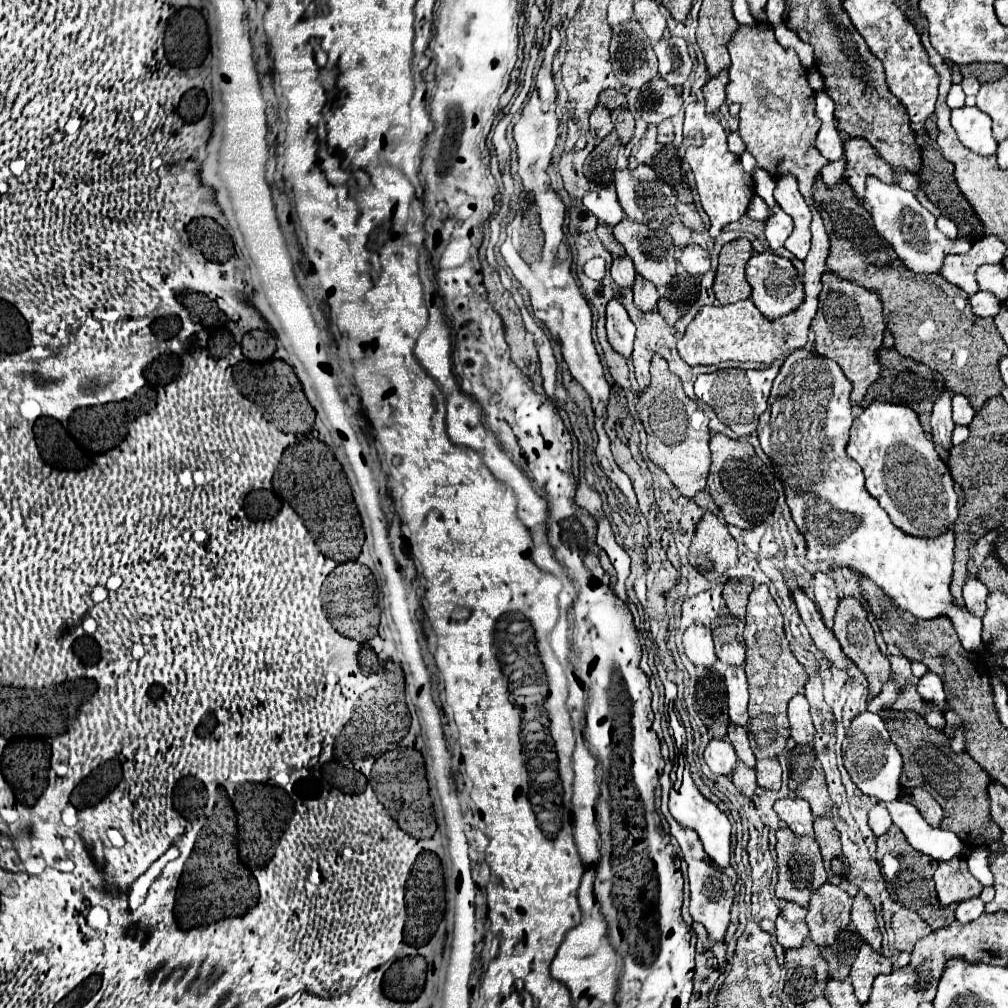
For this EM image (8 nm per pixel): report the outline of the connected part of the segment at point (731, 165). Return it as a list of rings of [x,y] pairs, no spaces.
[[[692,103],[686,107],[684,149],[686,149],[684,159],[694,173],[702,207],[712,221],[710,235],[718,237],[724,225],[738,221],[746,213],[750,199],[754,197],[754,179],[742,169],[740,159],[728,151],[726,131],[720,125],[720,119],[716,115],[710,115],[704,109],[704,105]]]

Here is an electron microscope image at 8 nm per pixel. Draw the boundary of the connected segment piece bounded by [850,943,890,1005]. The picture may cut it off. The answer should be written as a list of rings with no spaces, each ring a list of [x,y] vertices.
[[[864,943],[860,947],[858,957],[852,963],[852,971],[850,971],[850,983],[862,1005],[868,1001],[868,997],[872,993],[872,983],[880,973],[890,973],[890,961],[884,955],[872,951],[872,947],[868,947]]]

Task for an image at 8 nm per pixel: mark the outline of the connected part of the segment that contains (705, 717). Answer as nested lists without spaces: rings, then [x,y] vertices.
[[[708,671],[696,685],[696,713],[708,727],[714,739],[726,739],[728,735],[728,701],[724,679],[718,671]]]

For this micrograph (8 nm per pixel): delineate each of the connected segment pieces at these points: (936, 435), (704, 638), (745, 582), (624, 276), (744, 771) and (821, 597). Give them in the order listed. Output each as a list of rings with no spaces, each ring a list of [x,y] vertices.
[[[946,391],[932,409],[932,441],[934,445],[950,451],[952,449],[952,433],[954,433],[954,421],[952,421],[952,409],[950,409],[950,393]]]
[[[690,625],[684,631],[682,643],[684,643],[686,657],[694,665],[702,665],[706,669],[712,669],[716,665],[718,657],[714,653],[714,643],[712,643],[712,635],[710,635],[708,627],[704,627],[704,625]]]
[[[730,579],[724,585],[722,597],[726,599],[726,605],[734,617],[744,617],[748,595],[754,589],[752,579]]]
[[[630,257],[614,259],[612,267],[610,267],[610,275],[612,275],[612,279],[614,279],[614,283],[618,287],[632,287],[634,279],[636,279],[636,271],[634,271],[632,259]]]
[[[744,763],[736,765],[736,771],[732,773],[732,781],[734,781],[738,793],[742,793],[746,797],[752,797],[758,787],[756,785],[756,771],[750,767],[744,767]]]
[[[824,573],[814,575],[814,595],[816,595],[816,605],[822,613],[824,619],[832,619],[838,607],[838,595],[836,595],[836,585],[830,577],[826,577]]]

